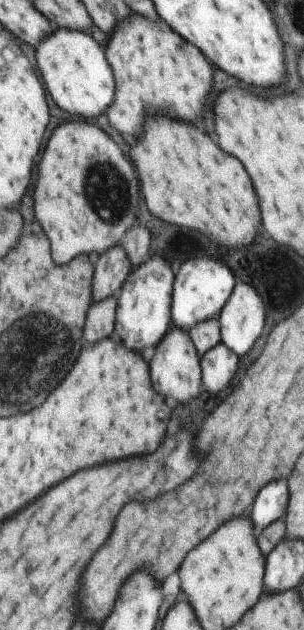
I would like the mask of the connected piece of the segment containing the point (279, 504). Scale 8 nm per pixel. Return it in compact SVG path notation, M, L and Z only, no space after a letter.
M270 482L270 486L266 486L262 494L258 494L258 502L254 502L254 510L250 510L248 514L254 530L258 532L283 518L286 506L286 482Z

